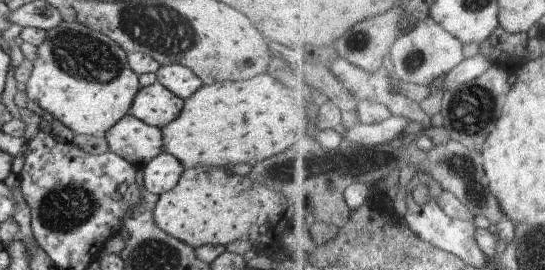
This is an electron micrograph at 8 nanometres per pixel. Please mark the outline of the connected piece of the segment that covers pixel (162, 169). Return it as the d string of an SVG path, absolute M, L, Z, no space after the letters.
M164 152L141 168L144 188L159 195L173 189L185 169L175 156Z

